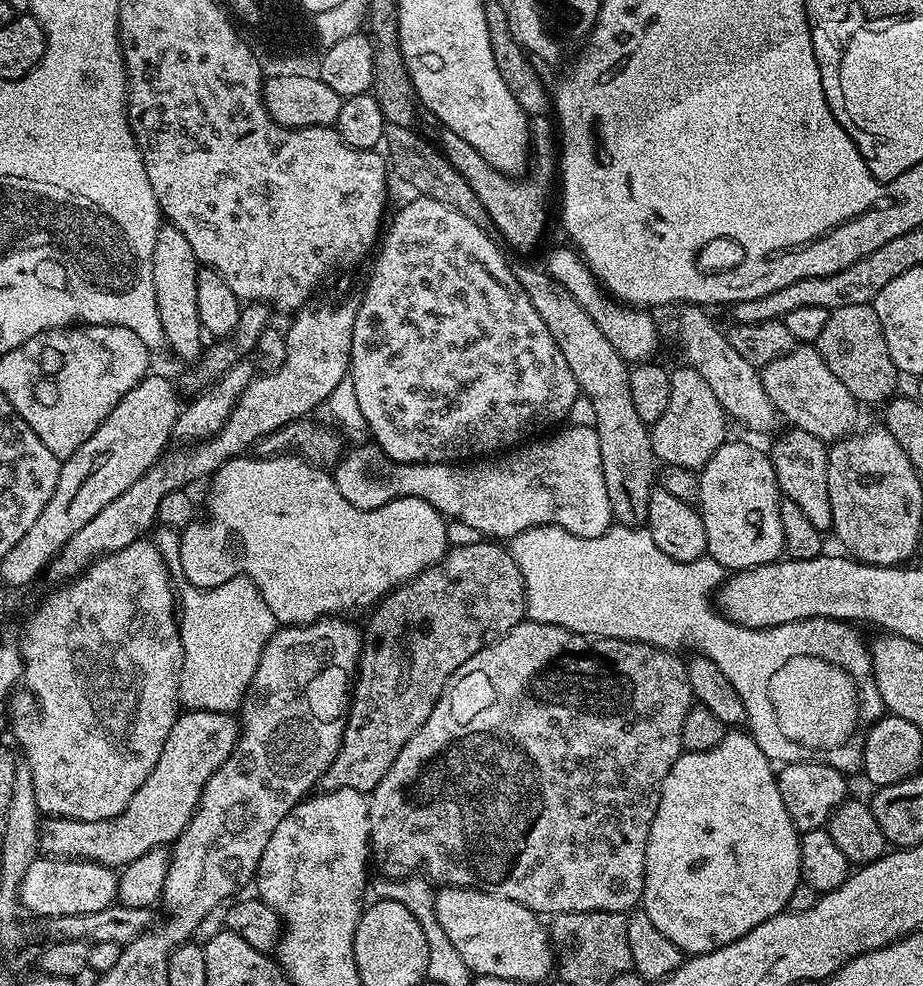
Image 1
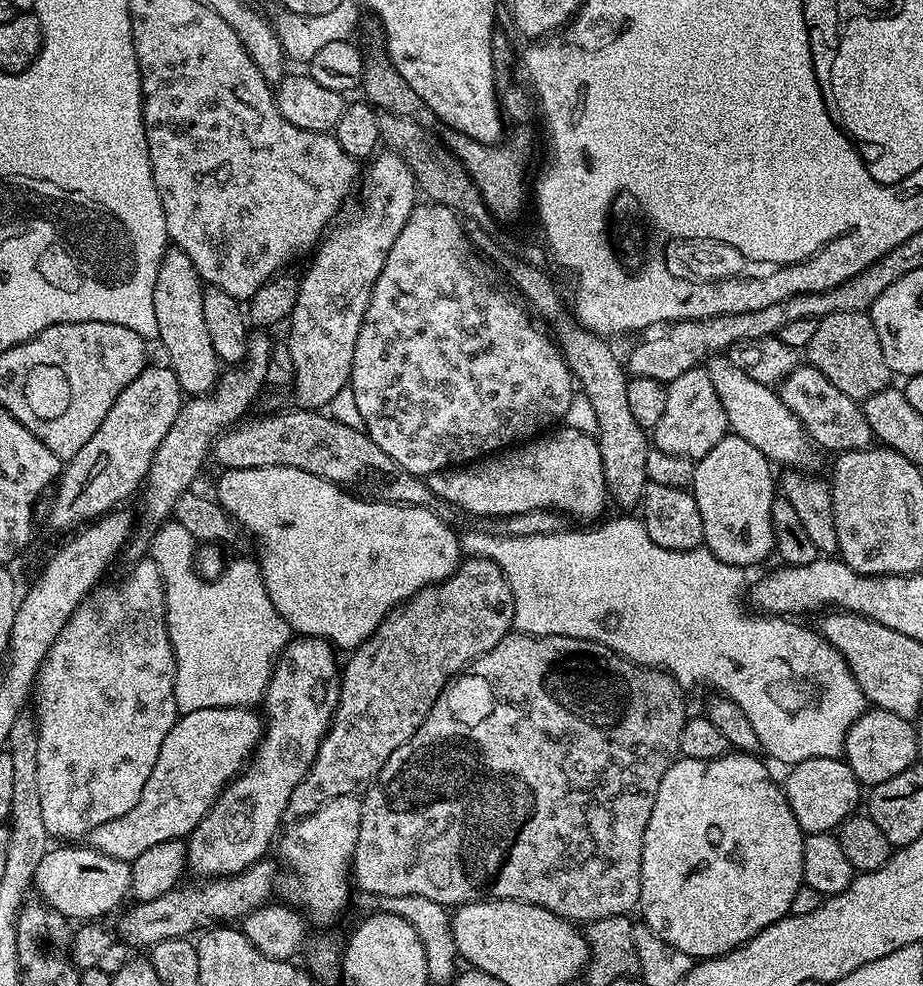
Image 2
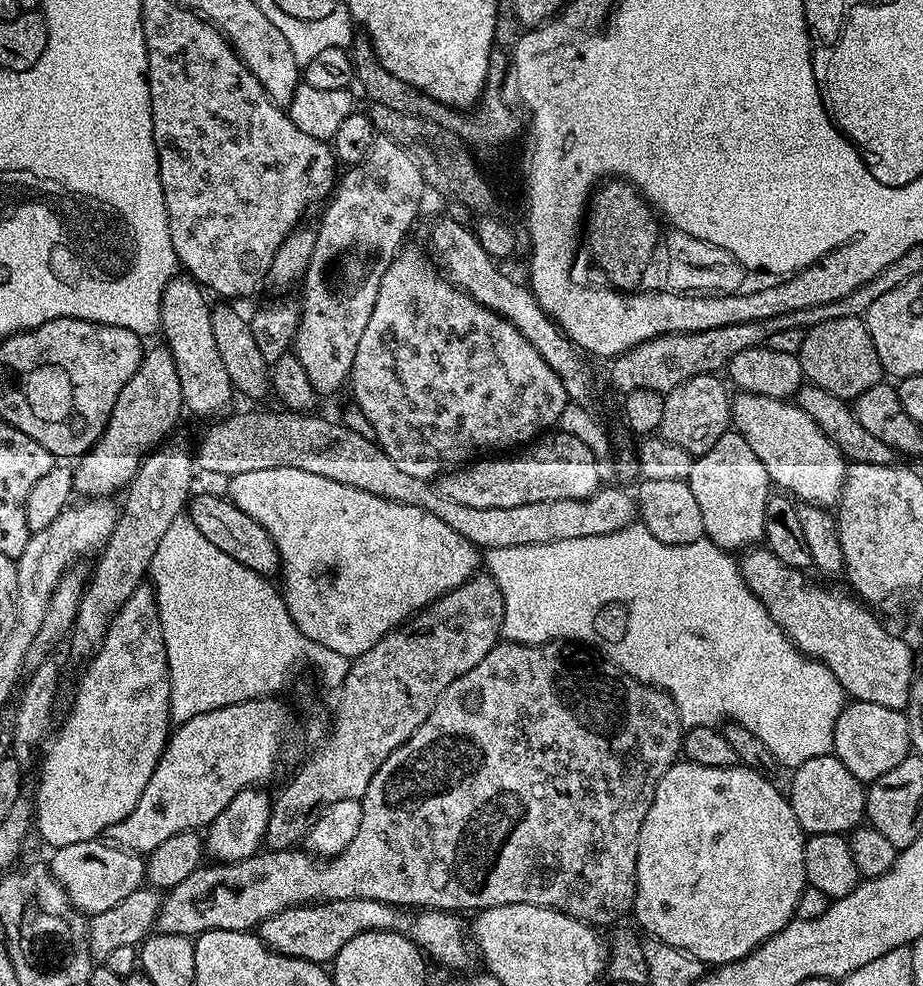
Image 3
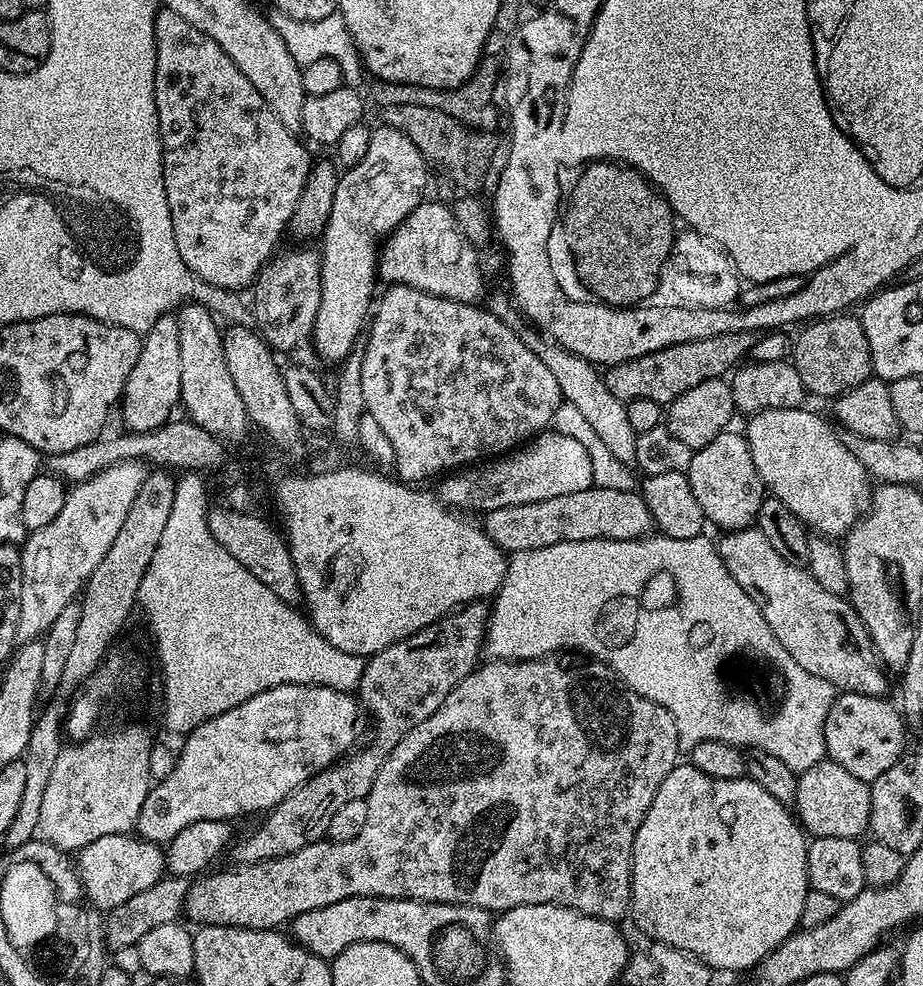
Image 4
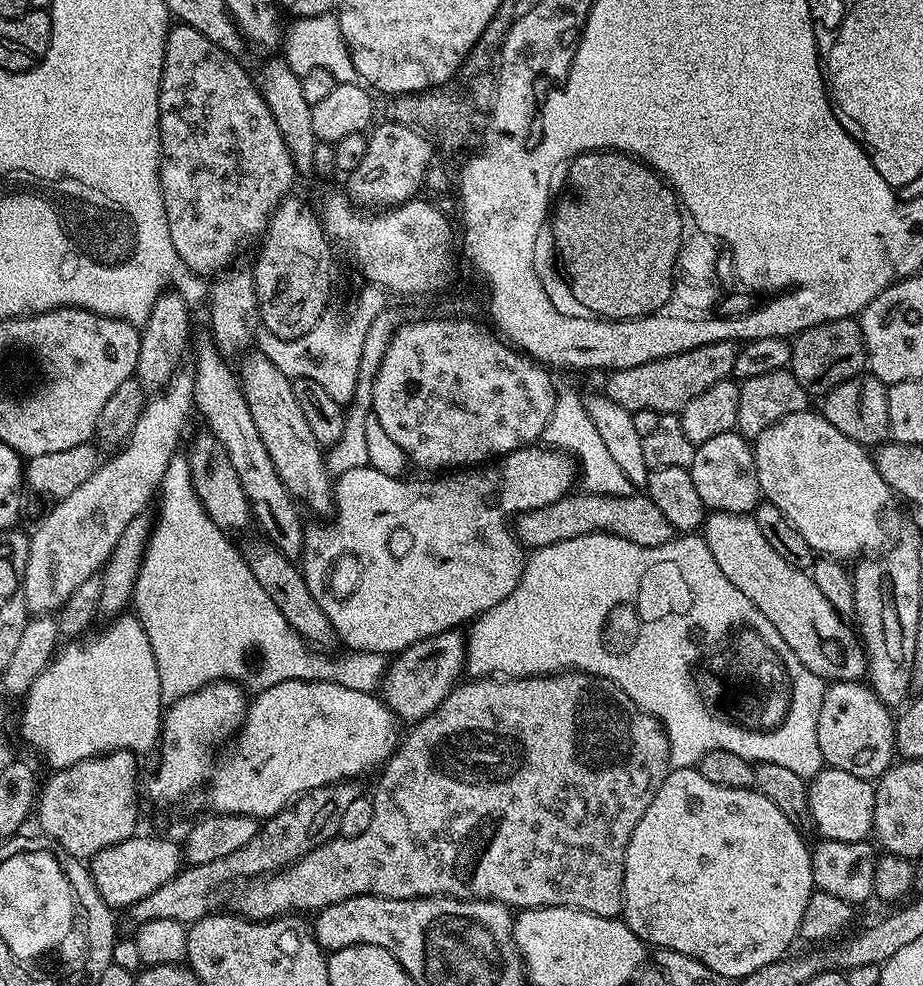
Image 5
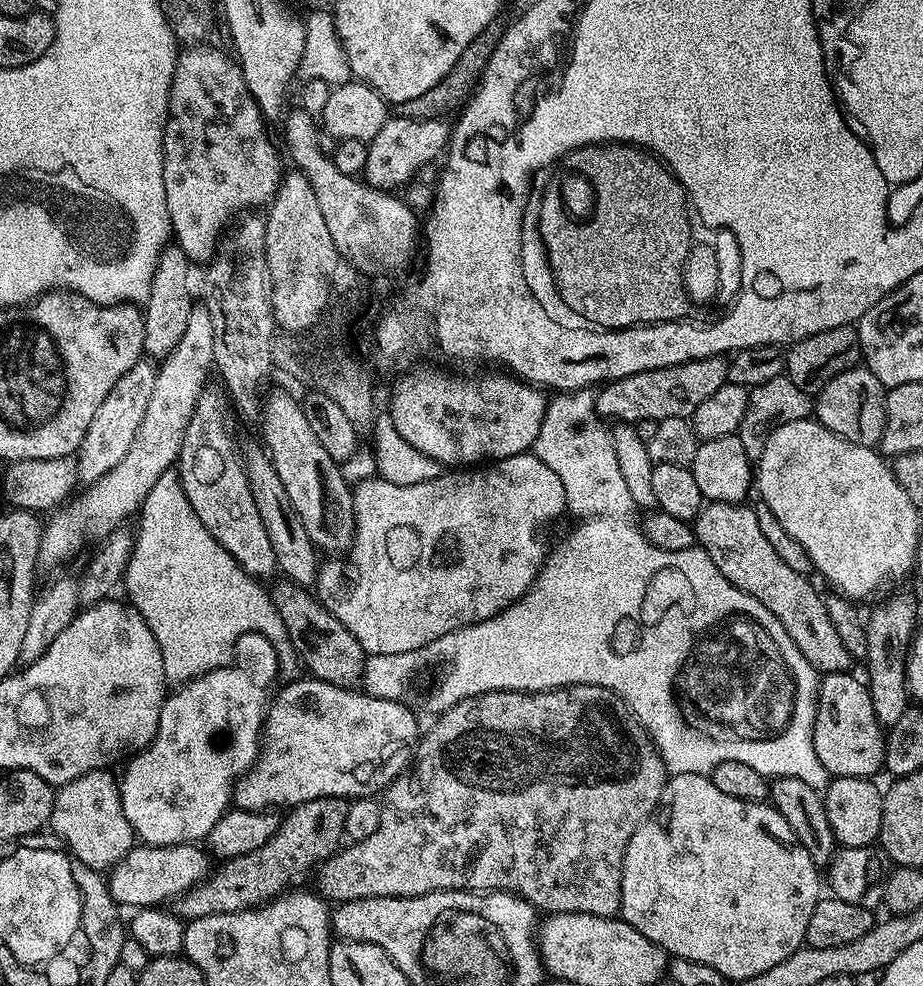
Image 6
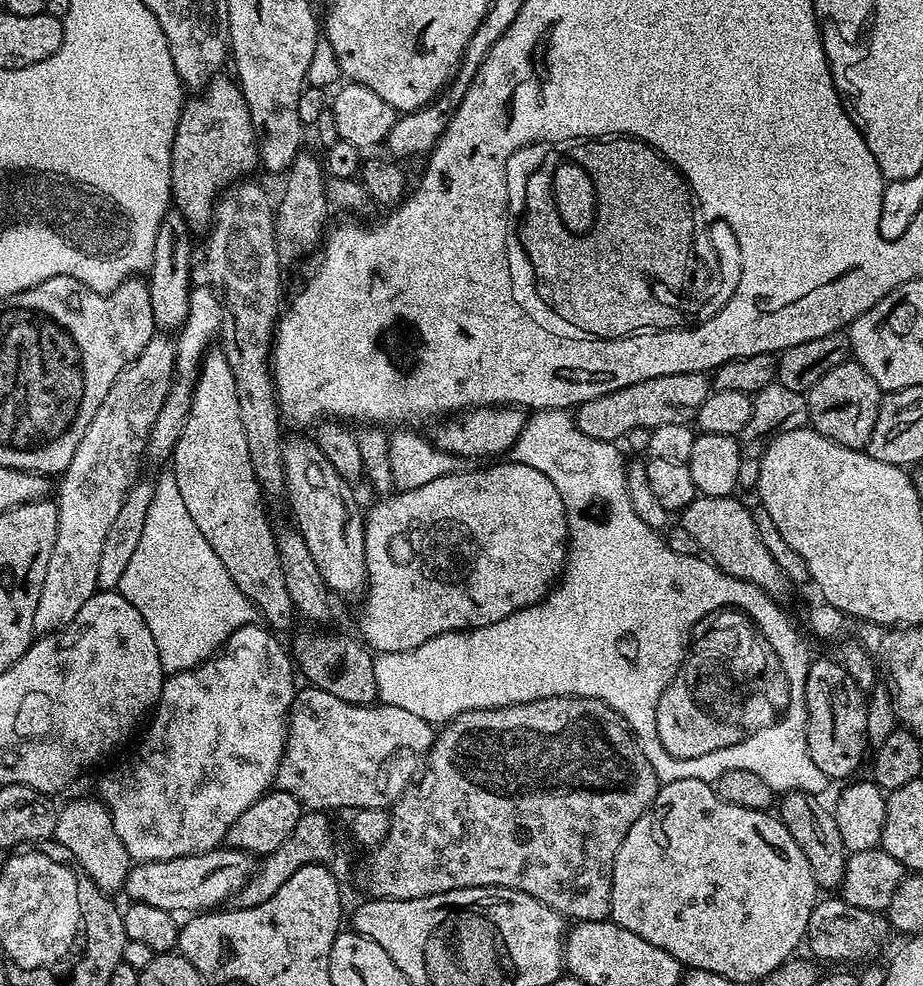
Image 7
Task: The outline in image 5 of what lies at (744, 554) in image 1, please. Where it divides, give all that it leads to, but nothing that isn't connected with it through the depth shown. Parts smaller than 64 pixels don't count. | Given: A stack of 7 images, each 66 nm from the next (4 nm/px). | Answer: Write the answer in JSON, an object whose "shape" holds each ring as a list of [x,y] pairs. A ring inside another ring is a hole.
{"shape":[[[735,430],[718,434],[698,445],[690,471],[694,490],[698,490],[698,498],[702,498],[705,509],[752,514],[761,503],[756,453],[753,445]]]}

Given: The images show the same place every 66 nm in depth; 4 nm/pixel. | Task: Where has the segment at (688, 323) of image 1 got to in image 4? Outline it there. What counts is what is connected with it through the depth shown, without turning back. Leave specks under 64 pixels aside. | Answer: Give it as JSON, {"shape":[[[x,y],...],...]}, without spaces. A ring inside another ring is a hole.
{"shape":[[[779,408],[749,415],[746,439],[765,489],[786,502],[813,533],[840,538],[862,515],[870,496],[870,477],[839,436],[841,433],[818,413],[806,409]]]}

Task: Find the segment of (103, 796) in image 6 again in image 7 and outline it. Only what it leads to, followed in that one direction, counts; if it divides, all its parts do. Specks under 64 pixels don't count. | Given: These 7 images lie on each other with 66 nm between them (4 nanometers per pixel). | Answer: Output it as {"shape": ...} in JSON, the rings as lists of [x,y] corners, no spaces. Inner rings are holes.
{"shape":[[[72,800],[64,809],[61,807],[56,814],[54,840],[73,856],[71,859],[100,887],[101,892],[113,894],[127,883],[130,857],[126,846],[122,846],[122,838],[118,838],[114,830],[108,805],[96,800]]]}

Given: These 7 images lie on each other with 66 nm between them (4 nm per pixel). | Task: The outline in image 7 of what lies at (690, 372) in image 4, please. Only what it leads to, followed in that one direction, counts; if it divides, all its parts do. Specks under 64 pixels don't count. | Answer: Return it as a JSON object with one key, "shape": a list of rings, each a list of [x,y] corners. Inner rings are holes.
{"shape":[[[705,373],[666,374],[662,378],[646,378],[646,382],[634,382],[622,390],[602,394],[579,409],[578,420],[590,438],[620,442],[634,426],[657,428],[675,424],[691,425],[696,419],[702,402],[706,402],[710,391],[710,380]]]}

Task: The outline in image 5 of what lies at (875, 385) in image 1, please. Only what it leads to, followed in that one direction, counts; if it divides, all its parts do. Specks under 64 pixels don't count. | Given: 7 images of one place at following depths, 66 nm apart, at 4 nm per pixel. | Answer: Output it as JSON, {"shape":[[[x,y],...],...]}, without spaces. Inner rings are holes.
{"shape":[[[849,318],[822,322],[818,326],[808,328],[791,341],[792,362],[790,370],[794,378],[813,397],[823,397],[834,386],[846,382],[852,376],[861,375],[866,364],[864,335],[860,329],[859,319]]]}

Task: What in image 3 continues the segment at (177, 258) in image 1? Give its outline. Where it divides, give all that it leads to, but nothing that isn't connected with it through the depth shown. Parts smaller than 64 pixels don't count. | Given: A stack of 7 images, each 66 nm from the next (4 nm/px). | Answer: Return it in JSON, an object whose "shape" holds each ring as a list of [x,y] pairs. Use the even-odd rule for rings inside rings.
{"shape":[[[177,274],[166,286],[160,303],[160,332],[163,343],[174,358],[178,370],[178,386],[182,386],[184,408],[196,416],[212,416],[220,412],[234,397],[230,374],[222,366],[218,342],[214,342],[214,329],[210,327],[212,308],[205,289],[187,274]]]}

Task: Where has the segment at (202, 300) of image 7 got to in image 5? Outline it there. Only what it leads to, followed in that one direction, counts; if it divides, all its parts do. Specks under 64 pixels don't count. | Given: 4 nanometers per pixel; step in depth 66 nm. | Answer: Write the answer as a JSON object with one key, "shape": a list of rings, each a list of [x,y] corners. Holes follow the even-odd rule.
{"shape":[[[177,371],[171,382],[153,396],[156,397],[153,400],[151,397],[140,411],[132,435],[121,447],[125,448],[117,456],[109,460],[107,457],[78,490],[55,501],[36,533],[31,533],[24,575],[24,597],[29,613],[59,613],[66,598],[70,598],[86,578],[101,571],[114,546],[118,546],[118,538],[122,538],[122,530],[126,530],[130,518],[141,515],[159,493],[166,466],[170,458],[177,455],[179,448],[176,447],[188,424],[188,415],[194,412],[191,371]]]}

